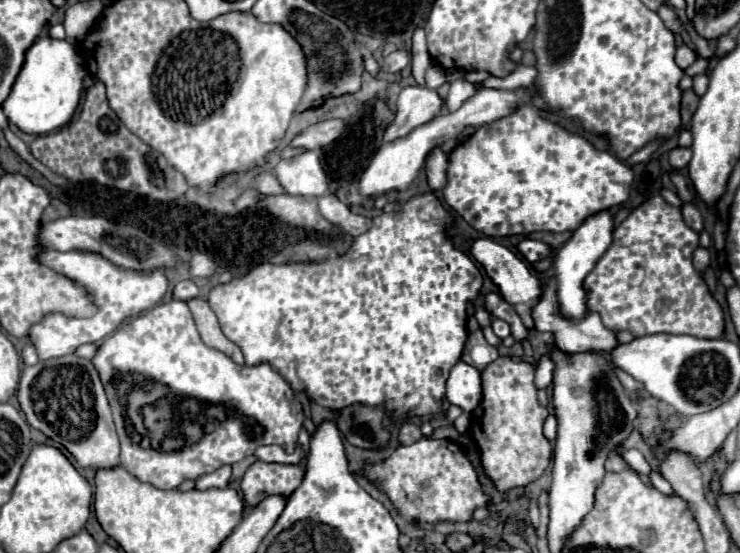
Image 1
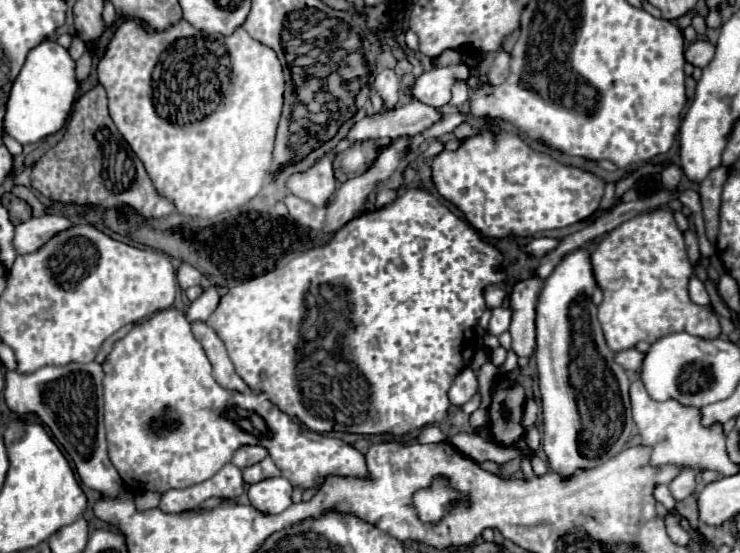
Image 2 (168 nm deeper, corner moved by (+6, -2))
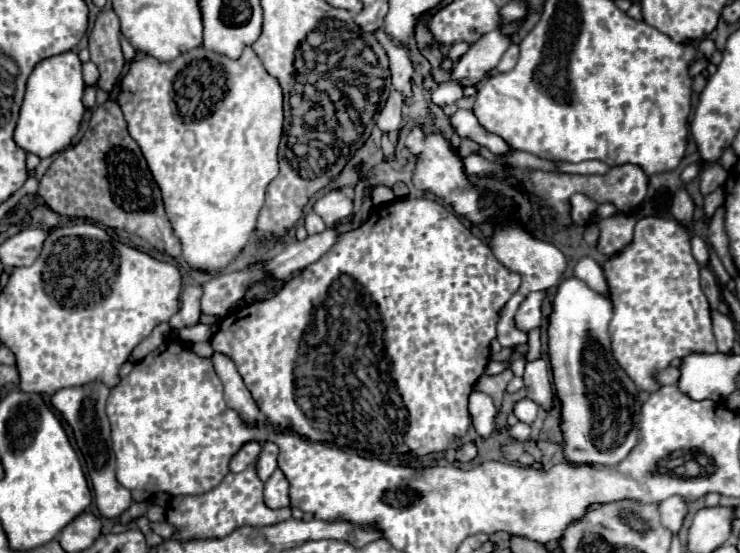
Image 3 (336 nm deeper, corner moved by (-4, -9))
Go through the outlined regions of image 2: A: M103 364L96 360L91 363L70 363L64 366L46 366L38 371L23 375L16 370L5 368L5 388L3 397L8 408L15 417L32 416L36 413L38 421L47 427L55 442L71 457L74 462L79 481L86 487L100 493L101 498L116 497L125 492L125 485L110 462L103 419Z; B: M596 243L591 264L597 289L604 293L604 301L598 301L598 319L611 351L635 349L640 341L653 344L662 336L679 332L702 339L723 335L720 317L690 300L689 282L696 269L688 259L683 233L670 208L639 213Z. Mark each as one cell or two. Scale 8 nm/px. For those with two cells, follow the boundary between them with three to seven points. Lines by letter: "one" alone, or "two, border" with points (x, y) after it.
A: one
B: one

